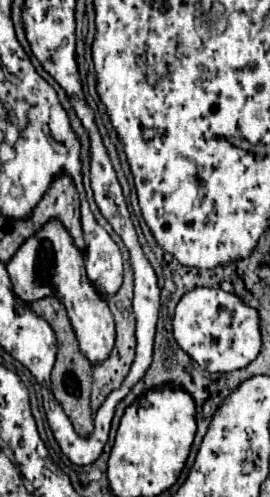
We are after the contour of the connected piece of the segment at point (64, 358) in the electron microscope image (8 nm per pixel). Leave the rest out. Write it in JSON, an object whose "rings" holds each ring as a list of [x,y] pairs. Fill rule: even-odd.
{"rings":[[[47,296],[45,300],[35,300],[31,304],[33,312],[39,314],[41,318],[45,318],[55,336],[57,336],[57,362],[55,368],[51,372],[51,392],[55,396],[55,400],[63,406],[65,414],[69,416],[73,428],[77,430],[77,434],[81,436],[89,436],[93,432],[93,414],[91,414],[91,406],[89,406],[89,388],[91,388],[91,364],[89,360],[85,360],[85,354],[79,350],[73,326],[69,324],[69,316],[65,312],[65,306],[61,304],[61,300],[57,300],[57,296]]]}

